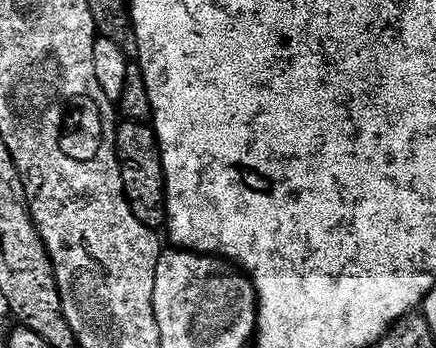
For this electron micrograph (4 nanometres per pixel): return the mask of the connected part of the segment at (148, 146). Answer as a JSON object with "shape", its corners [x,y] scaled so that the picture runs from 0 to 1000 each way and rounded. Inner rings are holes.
{"shape":[[[278,345],[266,365],[266,454],[275,471],[284,563],[294,569],[307,618],[335,652],[374,661],[381,647],[376,471],[356,368],[326,348]]]}

